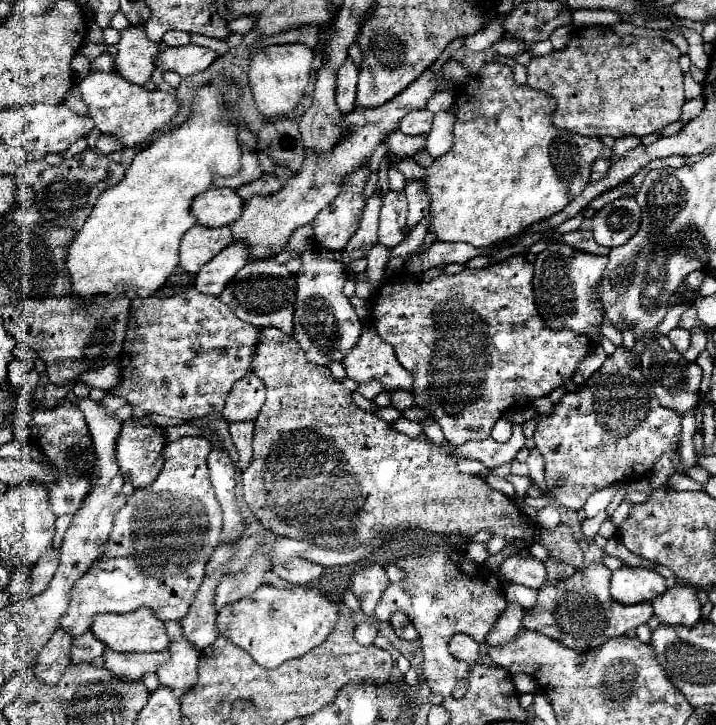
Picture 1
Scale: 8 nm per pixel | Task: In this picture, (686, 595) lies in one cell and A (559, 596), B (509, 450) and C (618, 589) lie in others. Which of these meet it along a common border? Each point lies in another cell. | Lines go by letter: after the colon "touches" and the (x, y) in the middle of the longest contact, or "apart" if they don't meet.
A: touches (652, 608)
B: apart
C: touches (659, 596)

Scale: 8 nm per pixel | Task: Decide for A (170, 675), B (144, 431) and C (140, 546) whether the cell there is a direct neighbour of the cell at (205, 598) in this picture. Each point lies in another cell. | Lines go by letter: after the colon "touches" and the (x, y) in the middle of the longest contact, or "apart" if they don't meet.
A: touches (191, 644)
B: apart
C: touches (193, 599)

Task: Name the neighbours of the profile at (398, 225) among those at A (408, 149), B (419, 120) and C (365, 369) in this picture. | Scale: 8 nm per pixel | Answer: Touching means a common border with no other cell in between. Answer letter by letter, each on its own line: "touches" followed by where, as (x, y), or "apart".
A: apart
B: apart
C: apart

